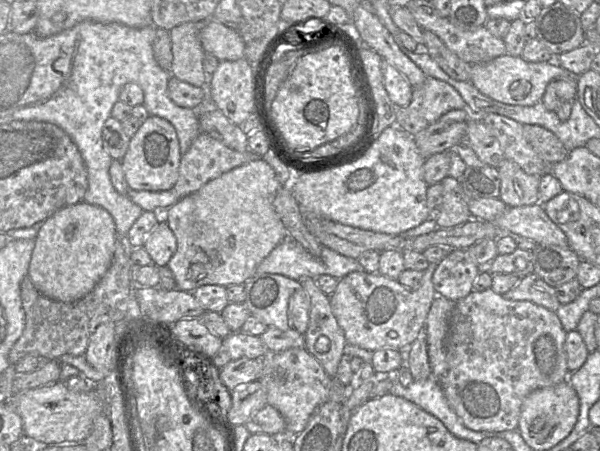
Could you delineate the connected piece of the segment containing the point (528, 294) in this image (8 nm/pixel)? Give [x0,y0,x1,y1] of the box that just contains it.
[502,273,560,312]

